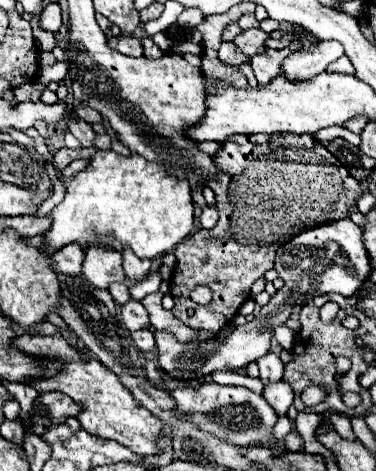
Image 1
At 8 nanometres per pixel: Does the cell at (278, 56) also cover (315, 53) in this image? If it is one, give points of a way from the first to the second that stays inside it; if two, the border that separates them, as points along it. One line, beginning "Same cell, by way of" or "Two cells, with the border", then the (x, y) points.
Two cells, with the border (283, 75), (282, 68), (284, 60), (288, 56), (290, 56), (290, 54), (293, 54), (294, 52), (301, 50), (305, 45)

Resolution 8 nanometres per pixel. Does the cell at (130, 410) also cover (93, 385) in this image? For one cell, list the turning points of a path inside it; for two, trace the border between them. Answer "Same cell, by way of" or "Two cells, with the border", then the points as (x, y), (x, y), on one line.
Same cell, by way of (95, 385)

